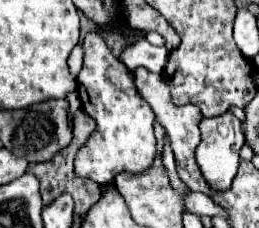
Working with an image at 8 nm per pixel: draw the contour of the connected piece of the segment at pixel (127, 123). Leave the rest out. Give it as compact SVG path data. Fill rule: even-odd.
M92 30L84 38L84 66L78 74L78 94L82 98L82 108L96 120L96 130L76 154L76 176L106 186L120 172L138 174L150 168L156 156L156 138L152 130L156 116L138 94L130 70L106 46L100 30Z

